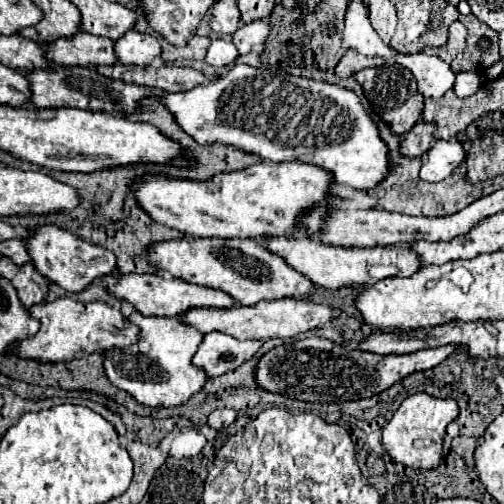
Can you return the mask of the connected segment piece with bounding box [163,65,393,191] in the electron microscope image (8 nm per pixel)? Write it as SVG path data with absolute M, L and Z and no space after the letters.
M235 65L227 75L199 85L185 93L171 93L163 99L167 109L175 115L179 127L191 135L197 143L225 143L235 145L247 153L253 153L265 161L301 161L319 165L335 175L335 181L355 189L373 189L391 173L389 147L381 139L379 125L363 109L359 97L341 85L327 81L293 77L289 73L255 69L249 65Z

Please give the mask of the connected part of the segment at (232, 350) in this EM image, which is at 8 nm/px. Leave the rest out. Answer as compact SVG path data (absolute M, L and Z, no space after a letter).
M213 331L203 337L203 343L193 357L193 365L203 367L209 377L219 377L249 361L261 345L263 341L239 341L225 333Z

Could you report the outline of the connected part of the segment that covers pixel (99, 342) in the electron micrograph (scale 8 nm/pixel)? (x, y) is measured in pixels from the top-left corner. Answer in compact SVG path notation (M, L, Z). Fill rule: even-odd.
M55 299L53 303L39 303L29 307L31 317L41 321L41 329L37 335L27 337L19 343L17 355L23 359L39 359L39 361L71 361L81 359L89 353L105 353L113 347L129 347L137 343L139 329L123 317L123 313L103 301L95 303L79 303L73 299Z

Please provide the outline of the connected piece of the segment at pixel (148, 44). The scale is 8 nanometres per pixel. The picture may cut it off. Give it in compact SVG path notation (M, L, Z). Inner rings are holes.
M129 31L121 39L115 41L115 53L119 63L123 65L145 67L157 57L161 57L161 45L153 35Z

